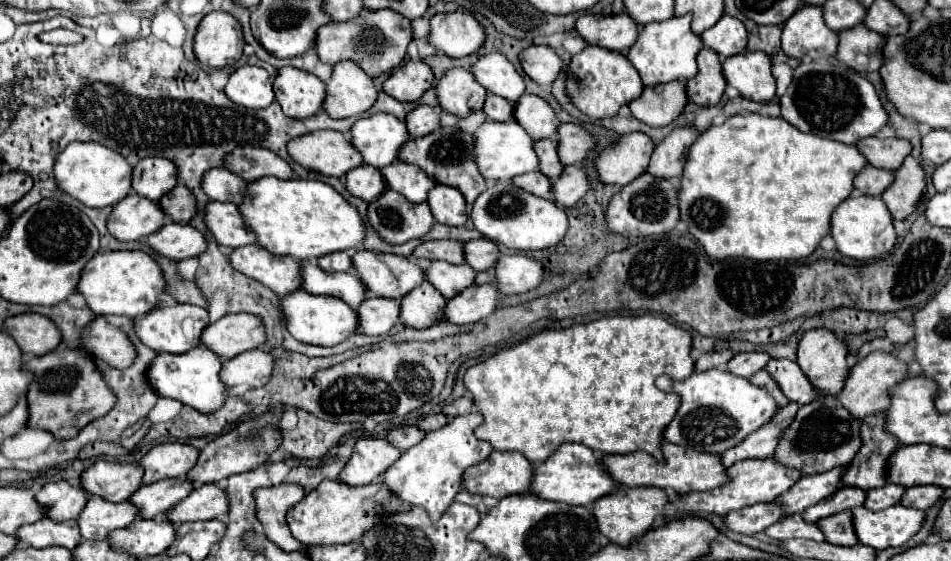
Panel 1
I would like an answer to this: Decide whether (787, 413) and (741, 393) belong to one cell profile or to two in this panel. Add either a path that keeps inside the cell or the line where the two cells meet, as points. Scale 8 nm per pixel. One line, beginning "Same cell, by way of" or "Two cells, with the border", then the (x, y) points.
Two cells, with the border (746, 439), (750, 432), (757, 431), (758, 428), (768, 423), (771, 417), (778, 411), (778, 408)

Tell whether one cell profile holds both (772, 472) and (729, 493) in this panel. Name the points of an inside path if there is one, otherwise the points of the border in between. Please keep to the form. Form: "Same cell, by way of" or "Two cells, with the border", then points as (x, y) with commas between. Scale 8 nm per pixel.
Same cell, by way of (739, 482)

